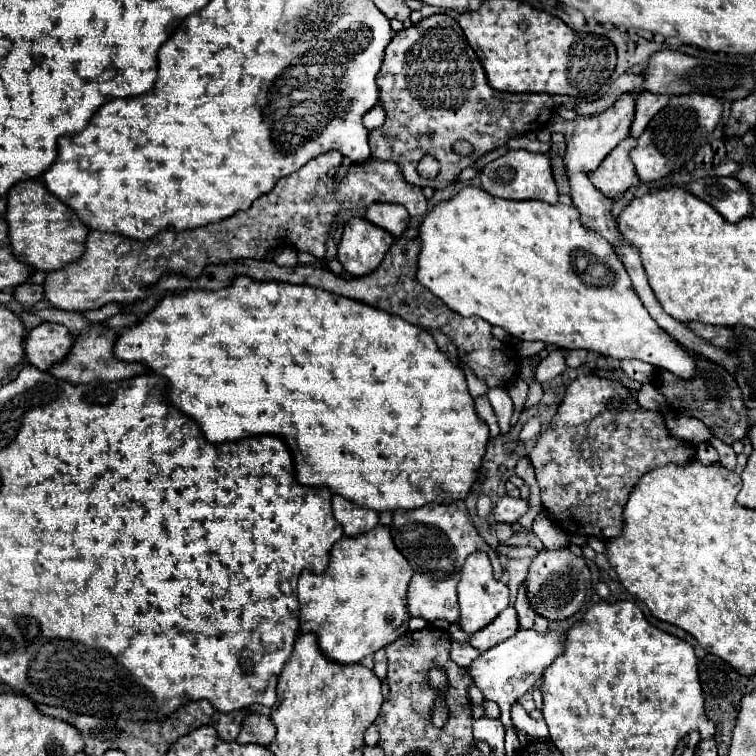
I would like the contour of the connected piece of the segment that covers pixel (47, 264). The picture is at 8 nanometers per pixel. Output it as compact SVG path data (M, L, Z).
M41 180L17 182L9 190L5 222L9 228L9 244L15 260L41 272L63 268L65 262L73 262L75 258L79 258L89 232L87 226L83 226L75 216L75 212L71 212L69 206L57 200Z

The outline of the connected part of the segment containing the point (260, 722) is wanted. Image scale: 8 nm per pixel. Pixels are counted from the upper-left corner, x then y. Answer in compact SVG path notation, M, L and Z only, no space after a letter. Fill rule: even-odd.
M249 714L241 724L241 732L237 736L237 742L239 744L269 746L273 738L275 738L275 726L273 726L271 718L263 716L263 714Z

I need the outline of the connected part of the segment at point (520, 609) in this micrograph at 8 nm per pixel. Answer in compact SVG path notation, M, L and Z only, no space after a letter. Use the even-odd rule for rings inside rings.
M525 582L519 586L519 594L517 594L517 600L515 600L515 610L517 610L517 616L519 616L519 626L521 628L533 628L533 630L541 630L541 632L547 630L547 618L539 616L533 610L533 606L527 598Z

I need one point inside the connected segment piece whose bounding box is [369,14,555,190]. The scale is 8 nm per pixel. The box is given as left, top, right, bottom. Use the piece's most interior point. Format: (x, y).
(432, 86)

